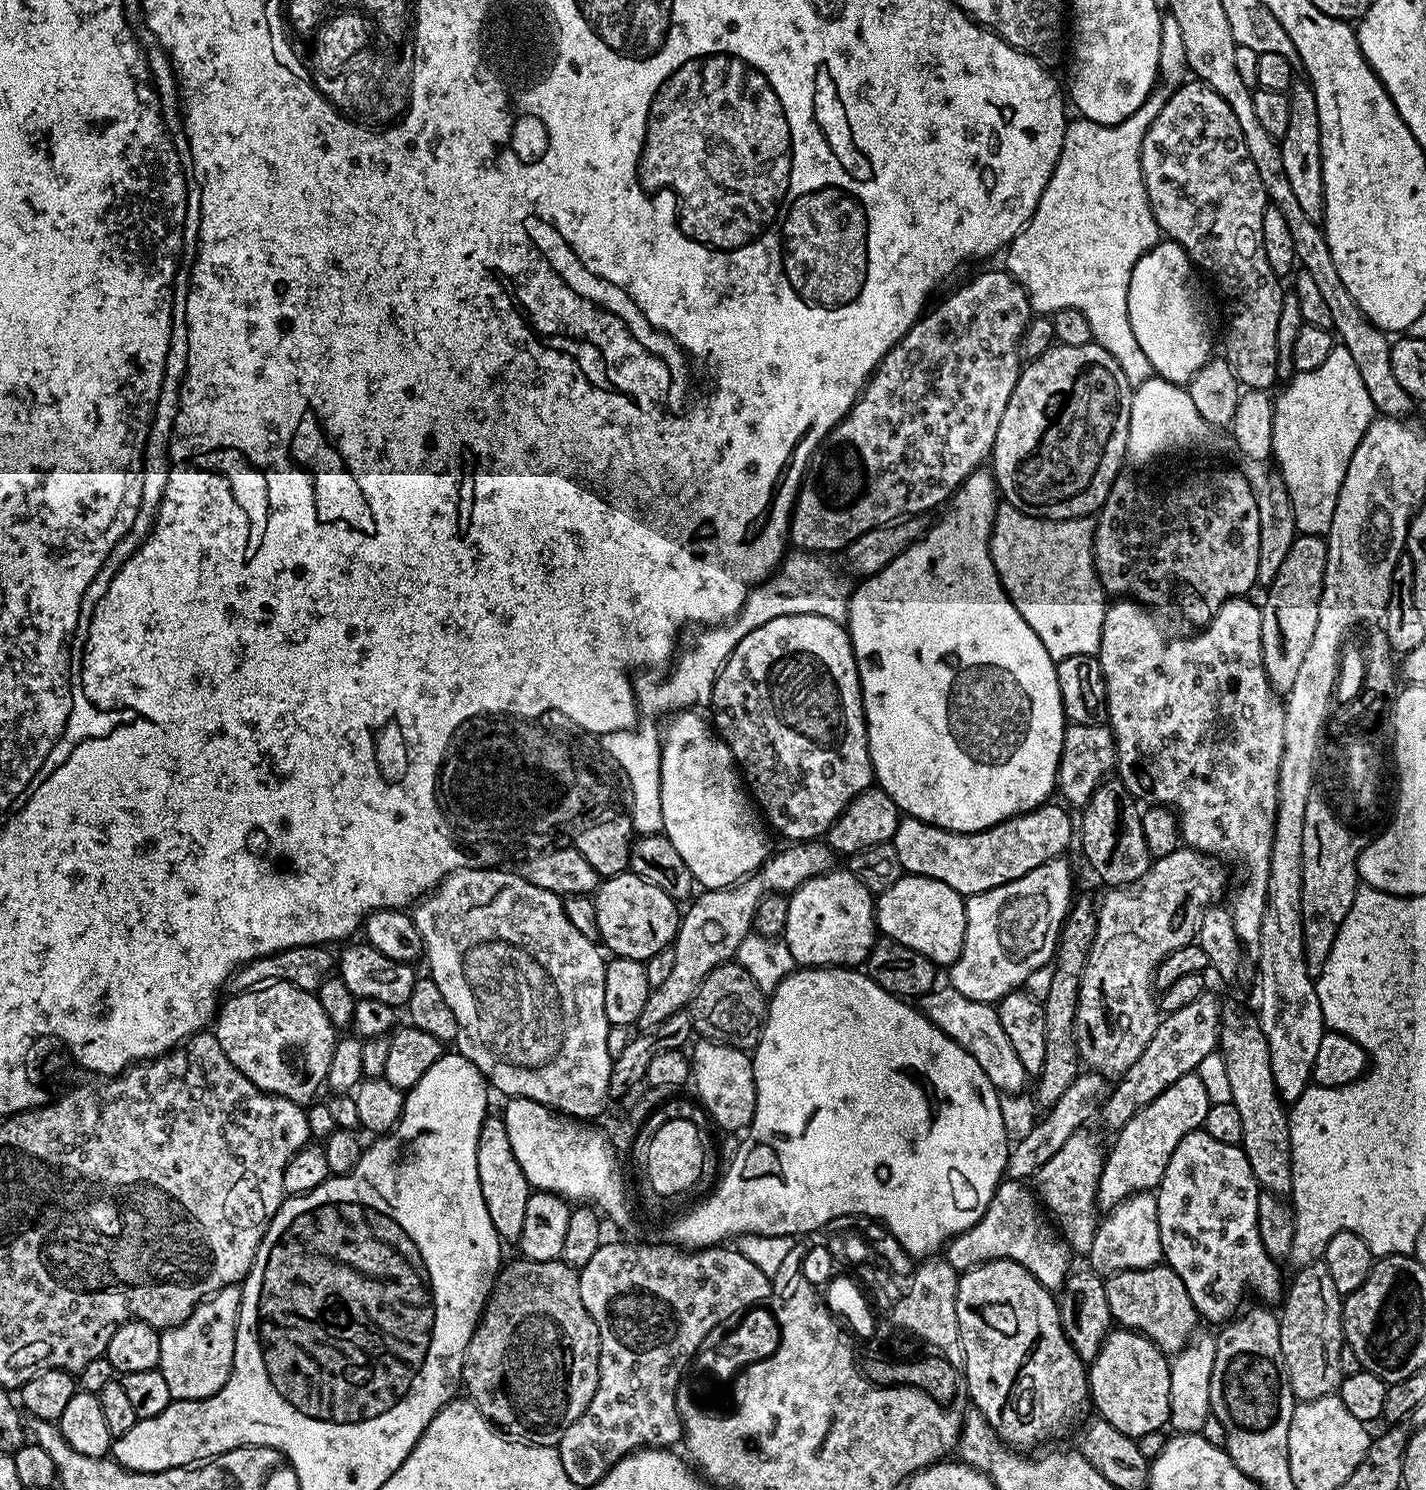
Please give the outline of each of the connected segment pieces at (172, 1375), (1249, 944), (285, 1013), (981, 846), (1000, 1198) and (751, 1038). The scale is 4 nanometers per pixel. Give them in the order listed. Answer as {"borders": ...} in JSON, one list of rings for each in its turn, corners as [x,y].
{"borders":[[[[237,1285],[226,1286],[198,1304],[181,1324],[160,1332],[158,1367],[162,1378],[166,1378],[166,1387],[173,1400],[205,1400],[222,1390],[226,1378],[232,1373],[240,1294]]],[[[1120,598],[1120,599],[1117,599],[1117,600],[1116,600],[1116,601],[1115,601],[1115,602],[1112,602],[1112,603],[1109,603],[1109,604],[1108,604],[1108,605],[1107,605],[1107,607],[1105,607],[1105,609],[1104,609],[1104,621],[1103,621],[1103,622],[1102,622],[1102,642],[1101,642],[1101,643],[1100,643],[1100,651],[1099,651],[1099,653],[1098,653],[1098,659],[1099,659],[1099,662],[1100,662],[1100,665],[1101,665],[1101,666],[1102,666],[1102,674],[1103,674],[1103,675],[1104,675],[1104,681],[1105,681],[1105,682],[1106,682],[1106,723],[1107,723],[1107,725],[1108,725],[1108,727],[1109,727],[1109,728],[1111,728],[1111,729],[1112,729],[1112,733],[1113,733],[1113,734],[1114,734],[1114,738],[1115,738],[1115,739],[1116,739],[1116,768],[1117,768],[1117,769],[1118,769],[1118,778],[1119,778],[1119,780],[1120,780],[1120,781],[1121,781],[1121,782],[1122,782],[1122,783],[1123,783],[1123,784],[1124,784],[1124,785],[1125,785],[1125,786],[1126,786],[1126,790],[1130,790],[1130,794],[1131,794],[1131,795],[1132,795],[1132,796],[1134,796],[1134,797],[1137,797],[1137,798],[1139,798],[1139,799],[1140,799],[1140,800],[1141,800],[1141,801],[1144,801],[1144,800],[1148,800],[1148,801],[1144,801],[1144,802],[1147,802],[1147,803],[1148,803],[1148,804],[1149,804],[1149,805],[1152,805],[1152,806],[1171,806],[1171,807],[1172,807],[1172,808],[1173,808],[1173,809],[1174,809],[1174,811],[1175,811],[1175,814],[1176,814],[1176,819],[1177,819],[1177,820],[1179,820],[1179,822],[1180,822],[1180,838],[1181,838],[1181,841],[1183,841],[1183,843],[1184,843],[1184,844],[1185,844],[1185,845],[1187,845],[1187,847],[1190,847],[1190,848],[1193,848],[1193,850],[1194,850],[1194,851],[1195,851],[1195,852],[1203,852],[1203,853],[1204,853],[1204,855],[1206,855],[1206,856],[1214,856],[1214,857],[1217,857],[1217,858],[1225,858],[1225,857],[1224,857],[1224,856],[1229,856],[1229,858],[1230,858],[1230,859],[1232,859],[1232,864],[1233,864],[1233,865],[1232,865],[1232,864],[1231,864],[1231,867],[1232,867],[1232,868],[1233,868],[1233,869],[1234,869],[1234,876],[1235,876],[1235,879],[1236,879],[1236,876],[1237,876],[1237,878],[1238,878],[1238,879],[1240,879],[1240,881],[1238,881],[1238,882],[1237,882],[1237,884],[1236,884],[1236,889],[1234,889],[1234,888],[1235,888],[1235,884],[1234,884],[1234,887],[1233,887],[1233,888],[1232,888],[1232,889],[1231,889],[1231,892],[1230,892],[1230,900],[1231,900],[1231,896],[1232,896],[1232,904],[1231,904],[1231,903],[1230,903],[1230,911],[1231,911],[1231,913],[1232,913],[1232,917],[1233,917],[1233,918],[1234,918],[1234,930],[1238,930],[1238,938],[1239,938],[1239,939],[1240,939],[1240,942],[1241,942],[1241,944],[1243,944],[1243,945],[1244,945],[1244,947],[1245,947],[1245,949],[1247,949],[1247,951],[1248,951],[1248,952],[1249,952],[1249,953],[1252,953],[1252,954],[1256,954],[1256,953],[1259,953],[1259,950],[1260,950],[1260,935],[1261,935],[1261,934],[1262,934],[1262,918],[1263,918],[1263,917],[1264,917],[1264,915],[1265,915],[1265,914],[1266,914],[1266,902],[1267,902],[1267,901],[1268,901],[1268,875],[1269,875],[1269,874],[1270,874],[1270,850],[1271,850],[1271,849],[1272,849],[1272,839],[1273,839],[1273,838],[1274,838],[1274,822],[1275,822],[1275,821],[1276,821],[1276,811],[1277,811],[1277,810],[1278,810],[1278,766],[1282,766],[1282,750],[1283,750],[1283,749],[1284,749],[1284,739],[1283,739],[1283,738],[1282,738],[1282,732],[1283,732],[1283,730],[1284,730],[1284,705],[1283,705],[1283,703],[1282,703],[1282,700],[1281,700],[1281,697],[1280,697],[1280,696],[1279,696],[1279,695],[1277,695],[1277,693],[1275,693],[1275,692],[1273,692],[1273,690],[1272,690],[1272,687],[1271,687],[1271,686],[1270,686],[1270,682],[1269,682],[1269,681],[1268,681],[1268,679],[1267,679],[1267,678],[1266,678],[1266,670],[1265,670],[1265,669],[1264,669],[1264,667],[1263,667],[1263,666],[1262,666],[1262,618],[1261,618],[1261,617],[1260,617],[1260,610],[1259,610],[1259,607],[1257,607],[1257,605],[1256,605],[1256,604],[1255,604],[1255,603],[1254,603],[1254,604],[1253,604],[1253,605],[1252,605],[1252,604],[1251,604],[1251,602],[1250,602],[1250,601],[1251,601],[1251,599],[1248,599],[1248,598],[1237,598],[1237,599],[1235,599],[1235,600],[1227,600],[1227,602],[1226,602],[1226,603],[1225,603],[1225,604],[1223,604],[1223,605],[1222,605],[1222,606],[1221,606],[1221,607],[1220,607],[1220,609],[1219,609],[1219,610],[1218,610],[1218,614],[1217,614],[1217,615],[1216,615],[1216,617],[1215,617],[1215,618],[1213,618],[1213,620],[1212,620],[1212,621],[1211,621],[1211,622],[1210,622],[1210,623],[1208,623],[1208,624],[1207,624],[1207,625],[1206,625],[1206,627],[1205,627],[1205,628],[1204,628],[1204,629],[1203,629],[1203,630],[1200,630],[1200,631],[1197,631],[1197,632],[1200,632],[1200,633],[1198,633],[1198,634],[1197,634],[1197,636],[1171,636],[1171,634],[1170,634],[1170,633],[1168,633],[1168,632],[1167,632],[1167,630],[1166,630],[1166,629],[1164,629],[1164,628],[1163,628],[1163,626],[1162,626],[1162,625],[1160,625],[1160,624],[1159,624],[1159,622],[1158,622],[1158,621],[1156,621],[1156,620],[1155,620],[1155,618],[1154,618],[1154,617],[1152,617],[1152,616],[1151,616],[1151,614],[1150,614],[1150,613],[1148,613],[1148,612],[1151,612],[1151,611],[1149,611],[1149,609],[1148,609],[1148,608],[1147,608],[1147,607],[1145,607],[1145,605],[1143,605],[1143,604],[1141,604],[1141,603],[1139,603],[1139,602],[1137,602],[1137,601],[1135,601],[1135,600],[1133,600],[1133,599],[1131,599],[1131,598]]],[[[275,983],[266,984],[249,992],[229,995],[228,1001],[221,1003],[214,1020],[214,1034],[230,1062],[261,1092],[281,1096],[290,1102],[307,1106],[317,1099],[316,1091],[325,1087],[338,1039],[326,1010],[318,1002],[315,994],[298,990],[298,986]]],[[[1049,802],[1029,812],[1011,816],[1009,820],[998,822],[981,832],[951,832],[939,828],[936,824],[928,824],[924,820],[905,815],[898,822],[898,830],[894,830],[894,838],[890,843],[894,850],[898,850],[898,858],[905,873],[946,882],[946,886],[958,890],[961,896],[967,898],[986,890],[994,890],[1006,882],[1014,882],[1030,874],[1030,870],[1038,870],[1038,866],[1061,859],[1068,843],[1071,840],[1073,843],[1074,840],[1074,820],[1068,817],[1067,811],[1069,812],[1069,809],[1063,803]]],[[[1009,1178],[1001,1180],[990,1206],[986,1206],[986,1214],[982,1214],[982,1218],[978,1218],[978,1222],[974,1222],[970,1230],[962,1230],[958,1233],[954,1237],[953,1244],[956,1245],[952,1249],[951,1247],[947,1249],[949,1252],[946,1252],[946,1259],[954,1266],[957,1274],[968,1272],[991,1260],[1009,1260],[1015,1264],[1021,1264],[1044,1288],[1060,1290],[1063,1289],[1064,1281],[1068,1279],[1070,1269],[1073,1267],[1071,1266],[1074,1259],[1073,1253],[1068,1243],[1064,1241],[1064,1237],[1058,1234],[1053,1221],[1046,1215],[1035,1191],[1027,1183]]],[[[720,964],[706,974],[690,1005],[692,1031],[700,1040],[713,1040],[731,1048],[755,1050],[764,1033],[766,994],[754,986],[754,978],[741,964]]]]}

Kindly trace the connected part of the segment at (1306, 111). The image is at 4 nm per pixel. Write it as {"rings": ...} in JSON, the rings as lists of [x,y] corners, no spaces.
{"rings":[[[1293,79],[1292,89],[1287,92],[1290,102],[1290,122],[1286,126],[1286,134],[1279,137],[1282,150],[1282,167],[1286,170],[1286,179],[1294,190],[1294,195],[1302,210],[1314,221],[1320,222],[1324,218],[1324,175],[1322,174],[1322,134],[1318,122],[1318,98],[1314,98],[1314,90],[1307,79]]]}

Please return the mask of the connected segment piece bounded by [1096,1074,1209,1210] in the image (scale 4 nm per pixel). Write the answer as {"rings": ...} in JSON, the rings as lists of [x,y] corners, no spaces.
{"rings":[[[1191,1074],[1178,1078],[1172,1086],[1162,1090],[1154,1102],[1139,1108],[1130,1122],[1115,1133],[1116,1141],[1112,1148],[1110,1144],[1098,1182],[1097,1205],[1101,1209],[1111,1210],[1137,1192],[1159,1189],[1178,1142],[1203,1125],[1208,1106],[1208,1091],[1206,1086],[1202,1086],[1202,1078],[1199,1074]]]}

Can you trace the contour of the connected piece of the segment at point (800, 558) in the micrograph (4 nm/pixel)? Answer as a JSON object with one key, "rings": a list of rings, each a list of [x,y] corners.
{"rings":[[[792,550],[780,561],[780,567],[755,588],[748,591],[742,610],[731,620],[715,626],[700,626],[688,637],[683,637],[671,665],[672,673],[668,680],[655,684],[652,680],[637,679],[634,684],[638,705],[638,723],[626,732],[603,733],[602,743],[605,752],[609,752],[621,770],[626,784],[632,787],[633,829],[641,836],[654,836],[663,829],[662,794],[660,793],[660,750],[662,747],[661,729],[656,729],[656,716],[673,710],[692,710],[696,704],[711,705],[714,682],[724,663],[730,658],[734,646],[758,626],[766,626],[770,618],[814,614],[822,618],[848,619],[848,601],[850,599],[849,577],[840,576],[841,569],[831,564],[831,559],[823,555]]]}

